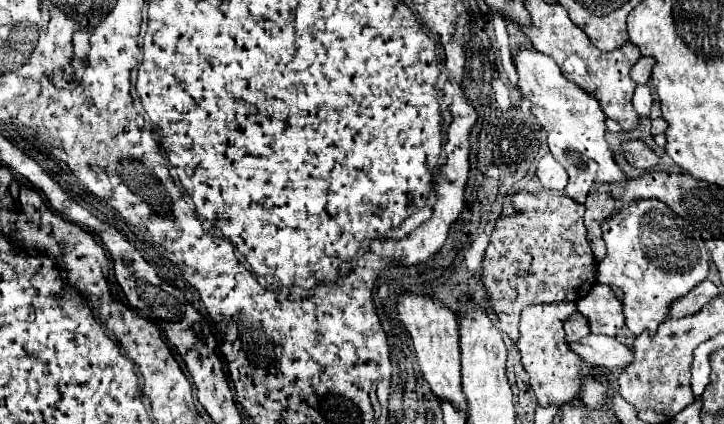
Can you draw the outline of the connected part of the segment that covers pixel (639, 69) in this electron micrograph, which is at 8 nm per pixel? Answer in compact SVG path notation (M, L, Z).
M641 57L639 61L637 61L637 65L635 65L635 69L633 69L633 75L639 75L641 73L641 77L635 77L635 81L639 81L639 83L647 83L649 79L651 79L651 69L653 69L653 61L649 61L649 57Z

